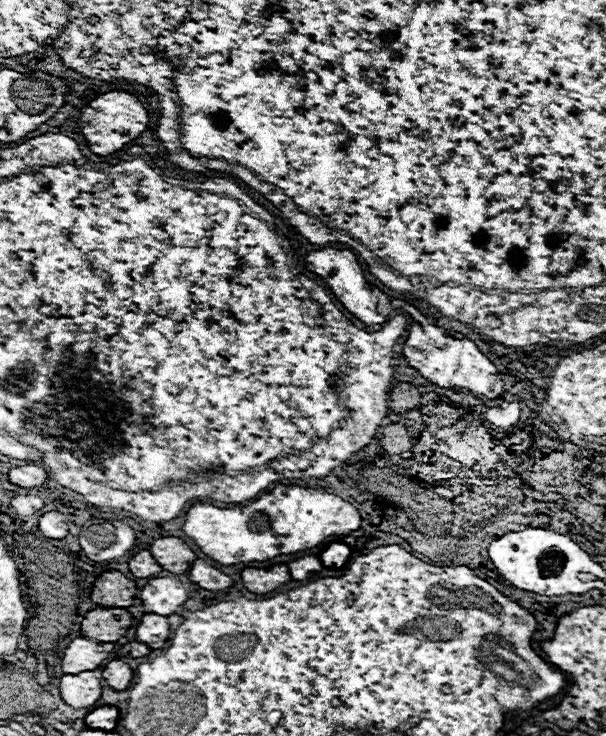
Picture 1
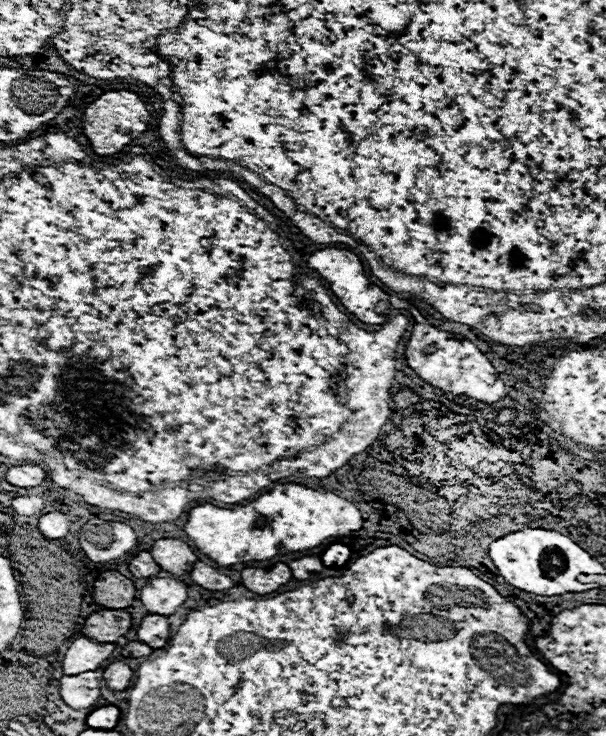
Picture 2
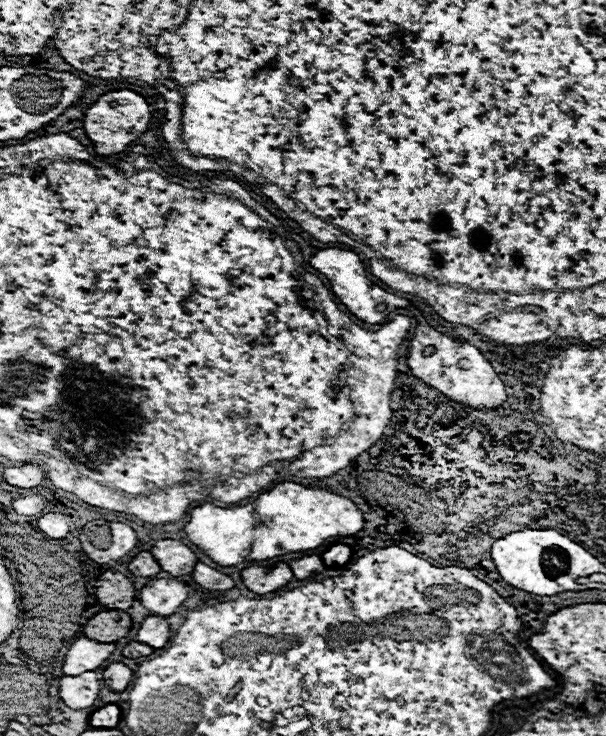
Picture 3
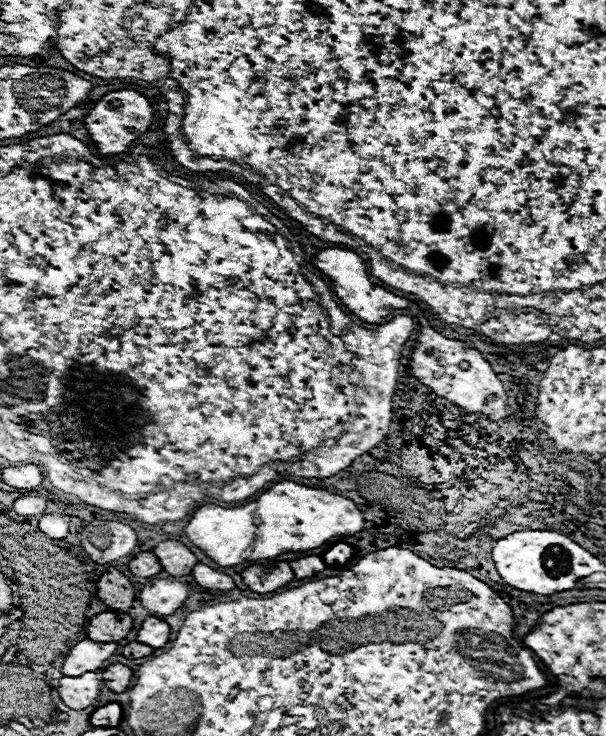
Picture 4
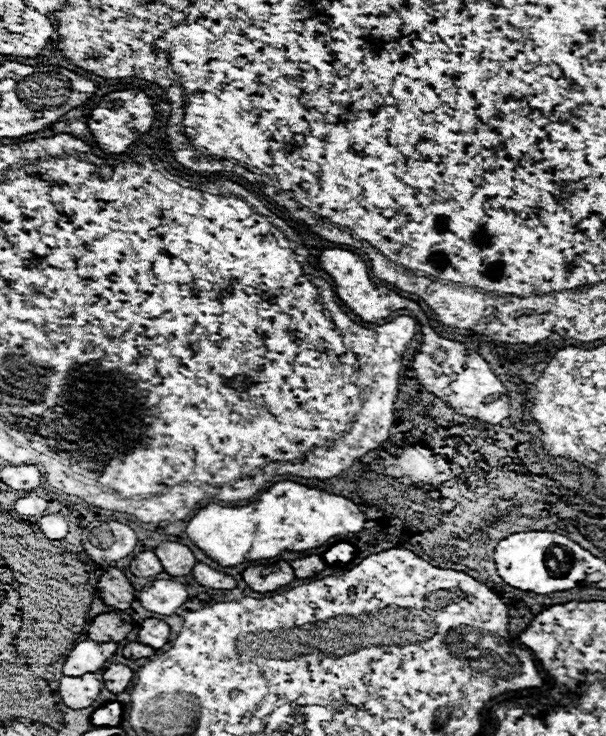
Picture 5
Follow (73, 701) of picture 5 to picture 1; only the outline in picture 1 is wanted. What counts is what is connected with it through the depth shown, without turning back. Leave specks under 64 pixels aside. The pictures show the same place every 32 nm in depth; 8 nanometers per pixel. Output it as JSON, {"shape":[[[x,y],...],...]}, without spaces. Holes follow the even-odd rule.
{"shape":[[[86,670],[80,674],[64,674],[60,678],[60,696],[72,708],[94,706],[102,696],[102,684],[98,670]]]}

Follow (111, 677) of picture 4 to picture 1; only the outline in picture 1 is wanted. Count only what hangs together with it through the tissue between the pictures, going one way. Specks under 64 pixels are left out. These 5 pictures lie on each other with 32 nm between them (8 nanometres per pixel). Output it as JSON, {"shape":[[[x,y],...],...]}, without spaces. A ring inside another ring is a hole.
{"shape":[[[112,660],[104,668],[104,680],[114,690],[126,690],[130,686],[132,678],[134,678],[134,670],[122,660]]]}

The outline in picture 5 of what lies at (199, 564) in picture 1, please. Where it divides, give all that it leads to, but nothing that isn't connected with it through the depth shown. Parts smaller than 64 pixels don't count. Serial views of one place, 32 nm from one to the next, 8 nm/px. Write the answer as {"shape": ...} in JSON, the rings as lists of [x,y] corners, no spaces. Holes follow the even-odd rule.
{"shape":[[[196,564],[194,570],[192,570],[192,576],[196,578],[196,582],[200,586],[206,586],[206,588],[216,588],[216,590],[234,590],[236,588],[236,580],[228,574],[222,574],[206,564]]]}

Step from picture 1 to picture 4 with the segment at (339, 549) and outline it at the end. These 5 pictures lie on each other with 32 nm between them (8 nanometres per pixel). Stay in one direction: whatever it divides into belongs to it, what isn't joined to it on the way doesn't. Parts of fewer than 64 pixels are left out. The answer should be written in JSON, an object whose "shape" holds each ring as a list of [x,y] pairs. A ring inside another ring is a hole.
{"shape":[[[338,542],[338,544],[334,544],[328,552],[324,552],[322,560],[324,560],[328,566],[332,566],[332,564],[346,564],[346,562],[352,560],[352,554],[354,554],[354,548],[352,548],[350,544]]]}

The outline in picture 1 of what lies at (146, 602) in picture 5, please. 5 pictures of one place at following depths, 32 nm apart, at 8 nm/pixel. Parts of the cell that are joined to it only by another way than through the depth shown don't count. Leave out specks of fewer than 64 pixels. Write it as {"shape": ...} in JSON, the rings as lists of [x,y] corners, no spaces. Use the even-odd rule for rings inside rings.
{"shape":[[[150,578],[140,592],[144,608],[152,614],[170,616],[182,606],[188,598],[184,584],[176,578]]]}

